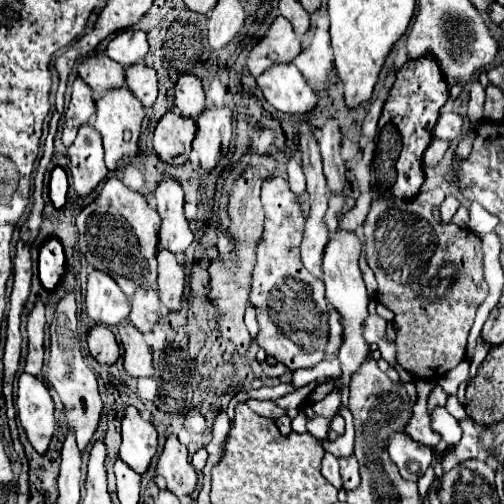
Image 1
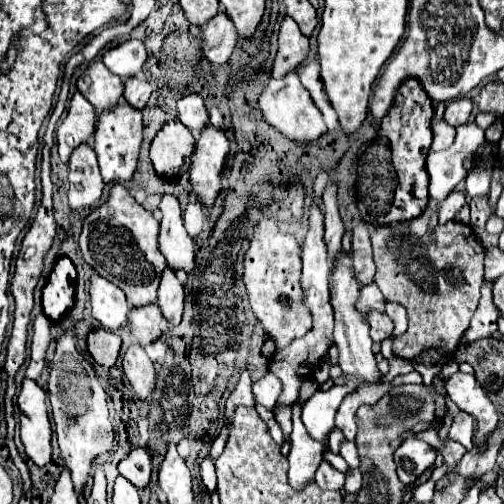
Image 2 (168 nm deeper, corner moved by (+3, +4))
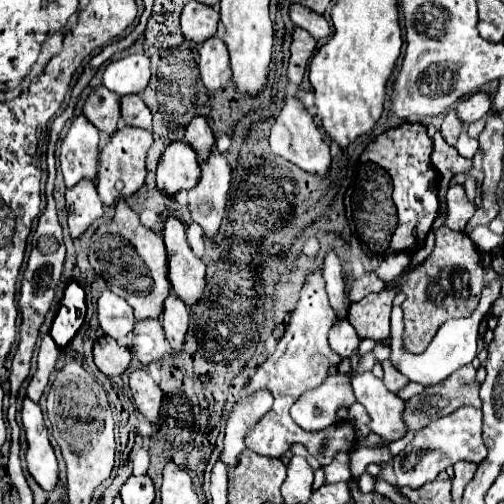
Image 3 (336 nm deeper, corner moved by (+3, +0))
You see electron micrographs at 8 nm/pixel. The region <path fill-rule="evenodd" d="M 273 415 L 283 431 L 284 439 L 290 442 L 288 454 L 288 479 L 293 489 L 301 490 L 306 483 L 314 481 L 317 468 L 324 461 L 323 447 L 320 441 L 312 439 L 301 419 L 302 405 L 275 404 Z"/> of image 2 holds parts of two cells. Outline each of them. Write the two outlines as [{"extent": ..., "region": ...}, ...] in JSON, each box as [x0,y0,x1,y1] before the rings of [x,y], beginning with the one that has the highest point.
[{"extent":[288,405,324,490],"region":[[[292,405],[292,431],[290,431],[290,453],[288,454],[288,479],[293,489],[301,490],[306,483],[314,481],[317,468],[324,461],[320,441],[312,439],[301,419],[302,405]]]},{"extent":[273,404,292,440],"region":[[[275,404],[273,415],[276,423],[283,431],[284,439],[290,440],[290,431],[292,431],[292,406]]]}]

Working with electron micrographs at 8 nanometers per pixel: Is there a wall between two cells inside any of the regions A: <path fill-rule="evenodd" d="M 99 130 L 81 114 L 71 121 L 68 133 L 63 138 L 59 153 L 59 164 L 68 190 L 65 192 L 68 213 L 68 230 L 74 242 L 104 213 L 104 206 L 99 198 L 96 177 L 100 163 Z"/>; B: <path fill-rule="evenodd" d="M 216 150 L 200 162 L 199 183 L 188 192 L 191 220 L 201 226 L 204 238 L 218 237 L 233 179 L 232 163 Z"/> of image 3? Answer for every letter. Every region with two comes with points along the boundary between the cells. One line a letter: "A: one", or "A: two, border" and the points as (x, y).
A: two, border (94, 181), (89, 178), (83, 178), (68, 188)
B: one

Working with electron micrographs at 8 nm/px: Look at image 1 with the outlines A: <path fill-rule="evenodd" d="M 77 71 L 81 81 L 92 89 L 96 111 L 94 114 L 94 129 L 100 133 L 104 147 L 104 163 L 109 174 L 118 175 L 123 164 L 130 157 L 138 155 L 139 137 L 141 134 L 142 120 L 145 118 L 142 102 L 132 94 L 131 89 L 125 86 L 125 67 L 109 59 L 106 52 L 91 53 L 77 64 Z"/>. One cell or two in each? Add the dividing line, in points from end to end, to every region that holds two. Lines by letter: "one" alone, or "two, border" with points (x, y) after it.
A: two, border (125, 86), (105, 90), (97, 95)

